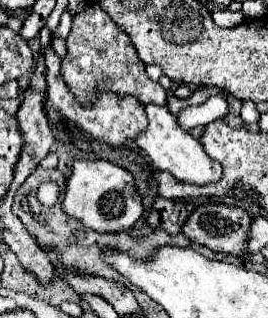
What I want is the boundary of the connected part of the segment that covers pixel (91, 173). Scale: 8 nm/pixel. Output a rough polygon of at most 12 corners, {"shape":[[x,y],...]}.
{"shape":[[75,160],[61,208],[95,232],[143,216],[133,174]]}

